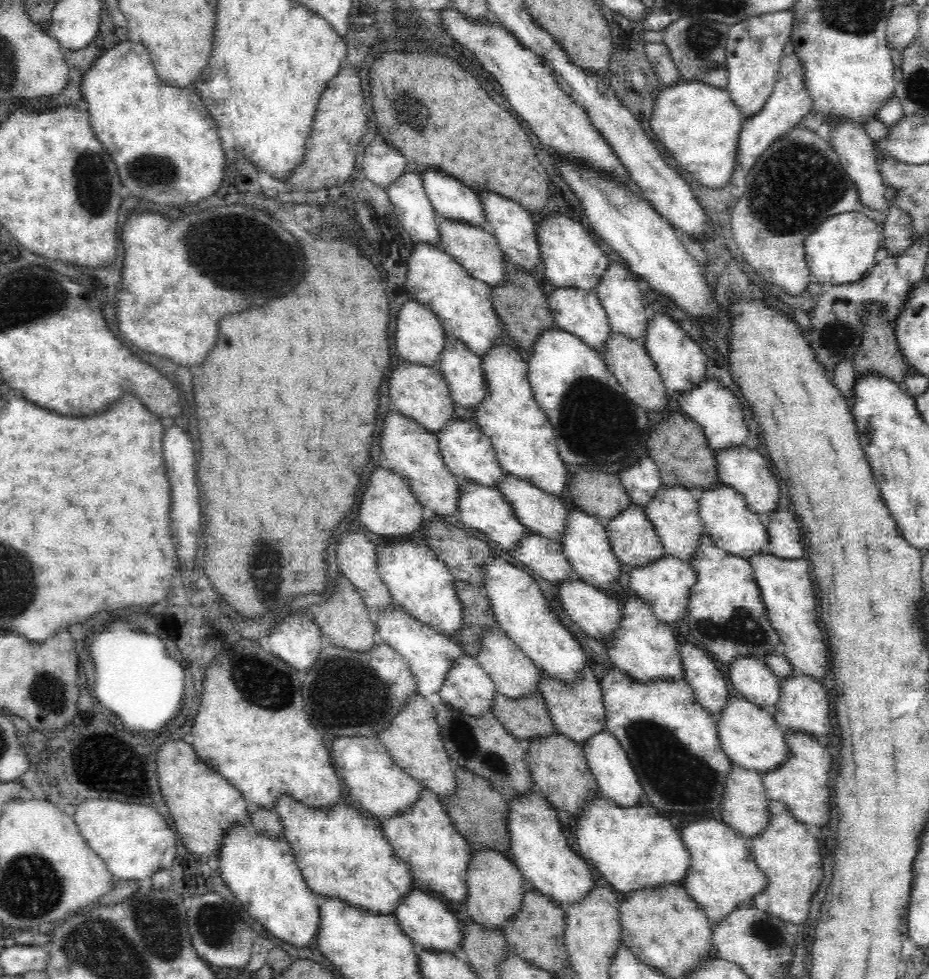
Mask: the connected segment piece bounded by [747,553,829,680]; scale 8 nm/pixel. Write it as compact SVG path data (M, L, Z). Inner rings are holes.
M754 553L747 558L747 561L754 572L754 581L756 581L760 591L760 600L766 618L778 635L781 651L788 659L792 672L820 680L823 676L826 676L826 672L829 670L828 650L825 645L825 637L818 624L816 590L810 577L809 562L805 557L788 560L774 556L772 553Z

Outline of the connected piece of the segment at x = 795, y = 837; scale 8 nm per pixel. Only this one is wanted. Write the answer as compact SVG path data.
M768 801L767 817L766 826L757 835L746 839L745 843L766 879L765 887L751 898L749 905L782 921L804 924L810 910L809 900L824 877L818 841L814 839L814 834L807 831L804 823L794 818L784 803Z

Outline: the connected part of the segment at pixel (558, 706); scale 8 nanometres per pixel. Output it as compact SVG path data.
M587 664L577 672L577 679L562 681L544 669L539 669L537 691L543 696L546 711L550 714L554 728L570 739L582 743L595 732L605 730L606 714L597 676Z

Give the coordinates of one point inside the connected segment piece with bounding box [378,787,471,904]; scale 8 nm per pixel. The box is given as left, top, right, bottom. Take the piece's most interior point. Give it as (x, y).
(422, 835)

